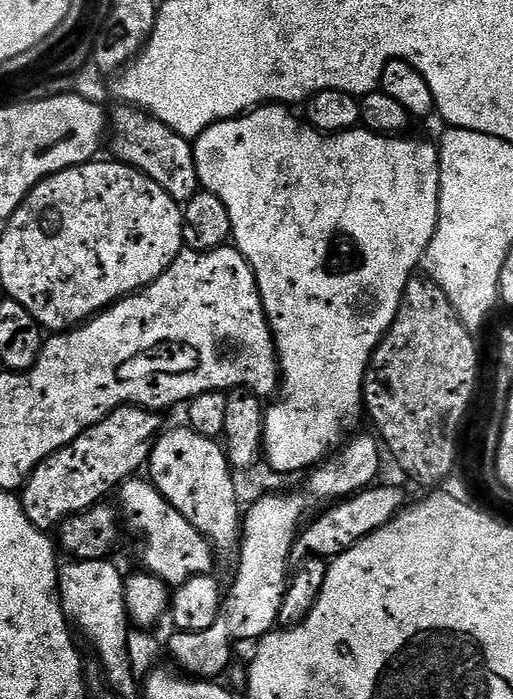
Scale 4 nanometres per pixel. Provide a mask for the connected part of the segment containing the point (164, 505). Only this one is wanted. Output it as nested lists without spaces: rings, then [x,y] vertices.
[[[133,478],[125,480],[118,489],[118,497],[120,496],[119,511],[122,513],[123,523],[140,539],[140,560],[144,563],[143,571],[150,576],[157,576],[163,584],[175,586],[185,584],[191,576],[206,576],[213,571],[212,567],[218,559],[217,553],[212,547],[212,543],[201,534],[194,526],[190,526],[190,522],[186,522],[186,518],[182,518],[182,514],[178,514],[178,510],[174,510],[174,506],[165,498],[151,479]]]

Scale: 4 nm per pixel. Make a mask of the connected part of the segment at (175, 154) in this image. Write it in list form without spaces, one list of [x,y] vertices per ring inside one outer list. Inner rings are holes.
[[[116,106],[110,112],[110,144],[112,140],[112,152],[117,161],[127,164],[130,168],[137,168],[143,176],[148,176],[174,202],[178,205],[186,205],[190,198],[200,193],[200,179],[198,178],[198,166],[196,165],[196,150],[193,141],[179,136],[170,126],[166,126],[155,116],[135,106]]]

